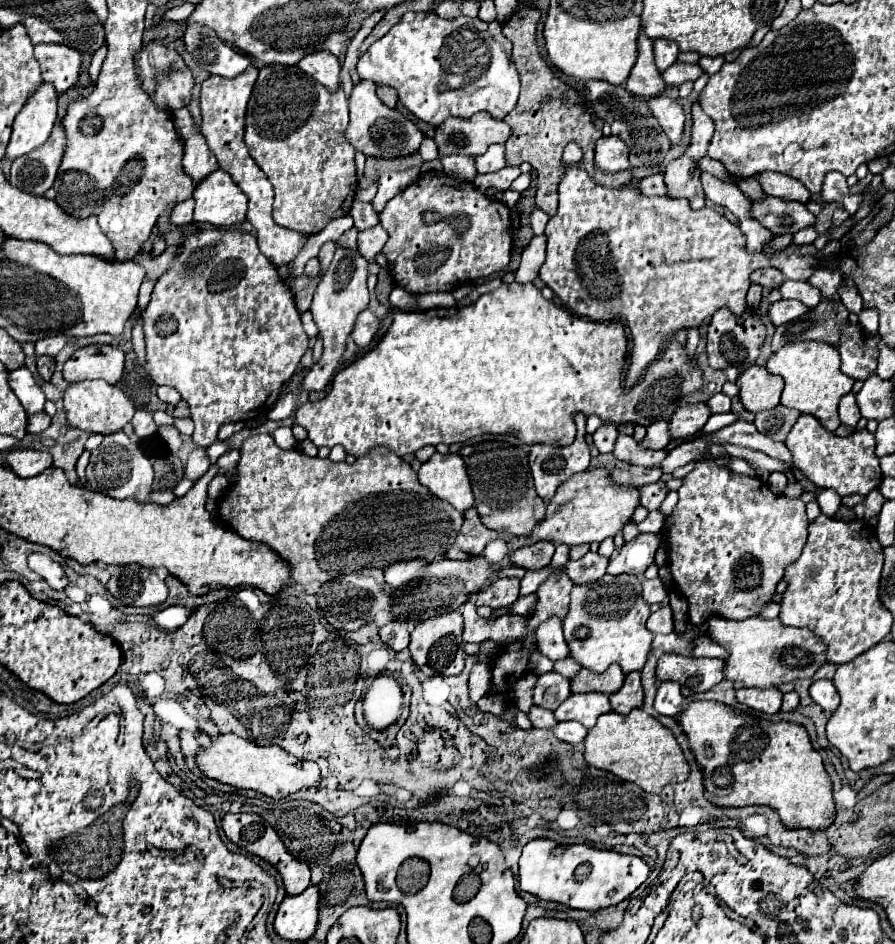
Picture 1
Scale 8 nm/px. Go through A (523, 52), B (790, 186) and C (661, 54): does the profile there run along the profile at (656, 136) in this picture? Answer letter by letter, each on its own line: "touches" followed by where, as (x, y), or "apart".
A: touches (588, 104)
B: apart
C: apart

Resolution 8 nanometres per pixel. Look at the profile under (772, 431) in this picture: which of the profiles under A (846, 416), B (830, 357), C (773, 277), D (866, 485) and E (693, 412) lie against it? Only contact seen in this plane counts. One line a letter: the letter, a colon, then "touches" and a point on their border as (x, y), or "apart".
A: apart
B: touches (791, 407)
C: apart
D: touches (791, 428)
E: apart

